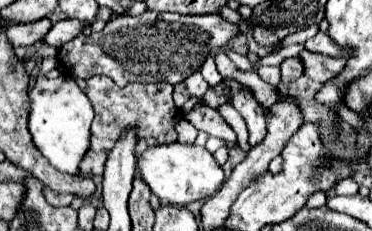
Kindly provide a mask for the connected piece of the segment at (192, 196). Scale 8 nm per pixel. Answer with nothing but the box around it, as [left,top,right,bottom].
[138,143,224,205]

